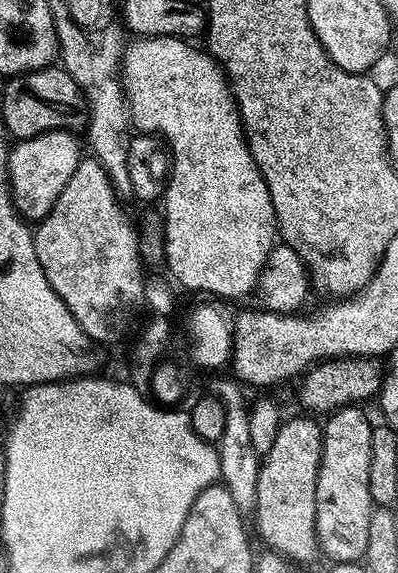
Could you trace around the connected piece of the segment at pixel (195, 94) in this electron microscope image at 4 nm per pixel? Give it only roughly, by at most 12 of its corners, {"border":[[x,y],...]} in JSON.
{"border":[[125,46],[131,126],[170,148],[167,270],[227,301],[278,239],[219,63]]}

